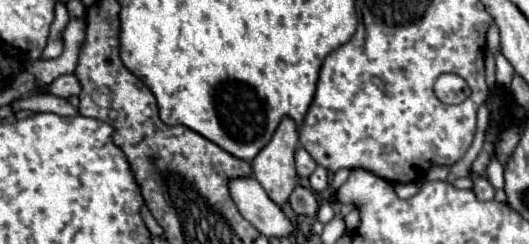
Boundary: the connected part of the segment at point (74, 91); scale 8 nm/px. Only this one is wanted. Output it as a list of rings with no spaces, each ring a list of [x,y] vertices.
[[[73,73],[69,75],[61,75],[59,79],[55,79],[49,87],[47,87],[47,93],[49,95],[55,95],[55,97],[63,97],[63,99],[69,99],[73,95],[79,95],[81,87],[79,87],[79,81],[75,79]]]

